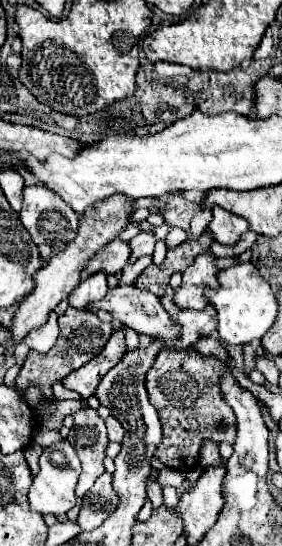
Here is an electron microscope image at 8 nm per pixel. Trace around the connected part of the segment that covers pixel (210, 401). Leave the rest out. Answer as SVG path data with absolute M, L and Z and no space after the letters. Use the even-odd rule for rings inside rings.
M161 349L155 357L155 363L147 371L145 387L149 393L149 401L159 411L161 427L163 427L163 441L155 451L155 459L159 459L165 467L191 471L197 467L199 447L203 439L215 441L215 423L227 423L227 431L219 435L221 441L235 439L235 413L229 405L225 405L221 391L217 389L217 379L221 373L221 363L213 359L205 359L193 351L177 351L177 349ZM181 381L193 381L193 405L177 405L177 393L181 393Z

